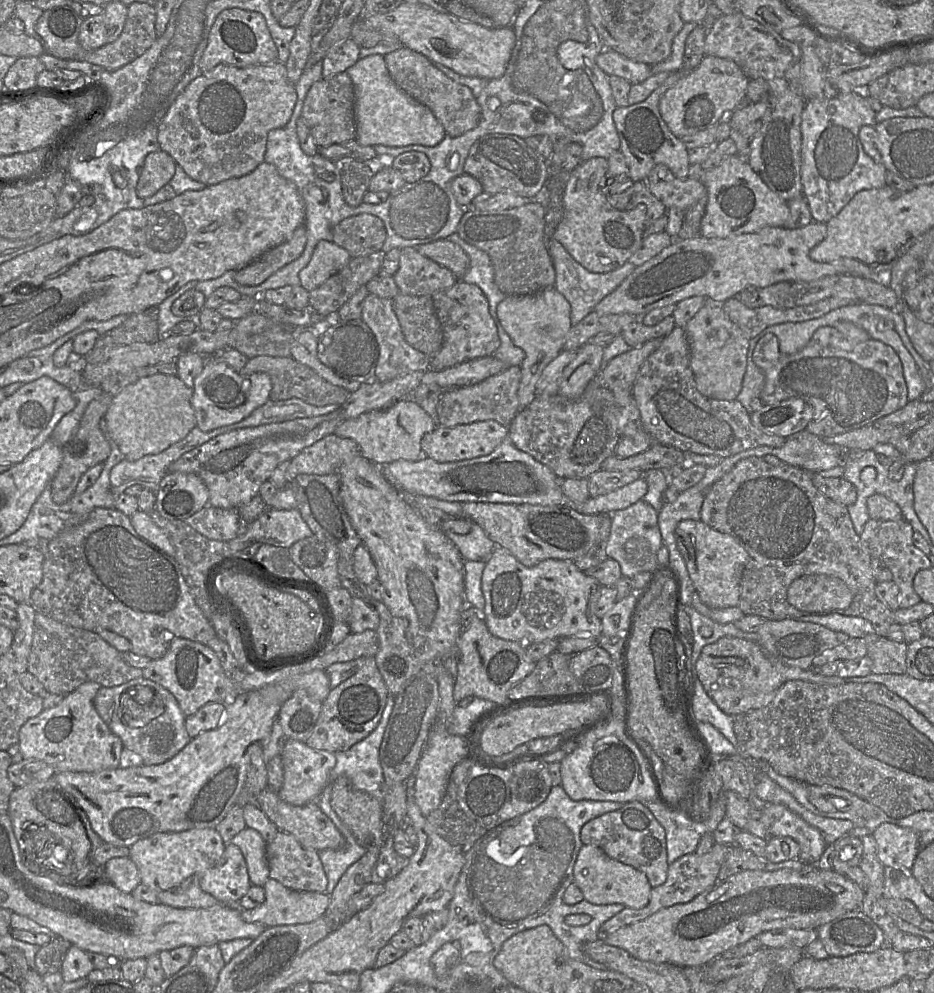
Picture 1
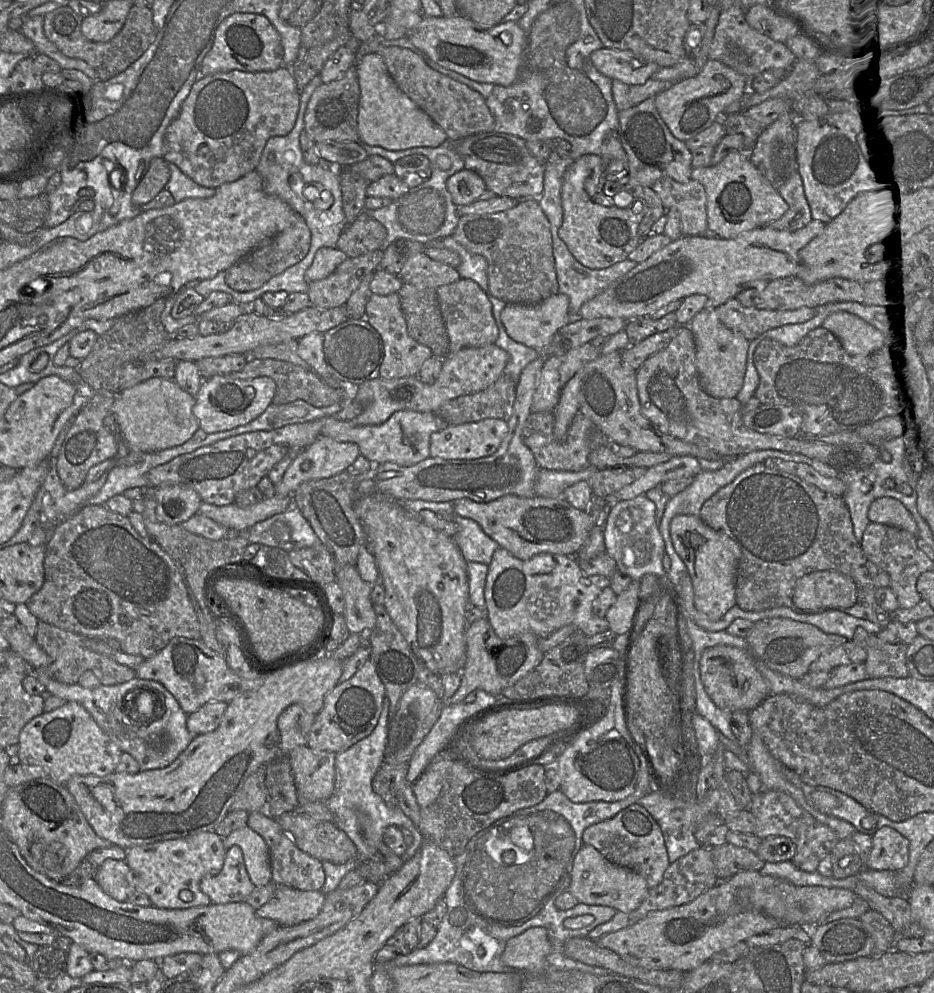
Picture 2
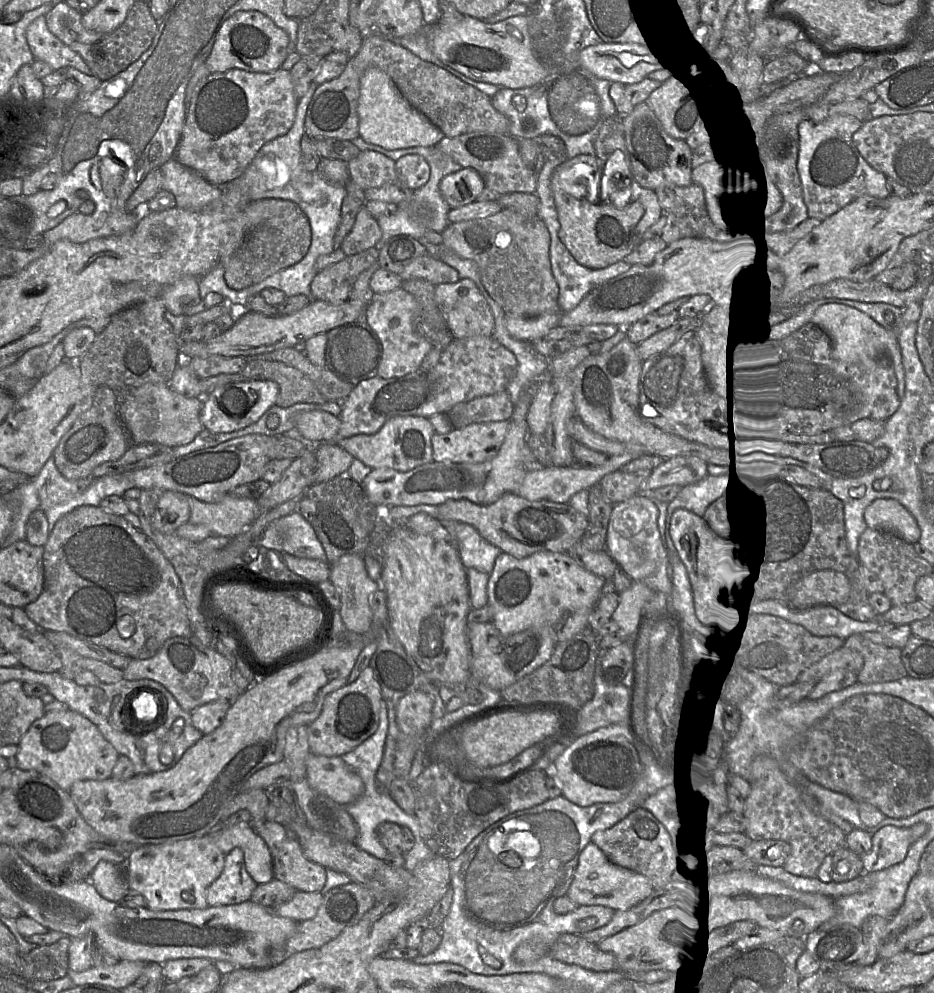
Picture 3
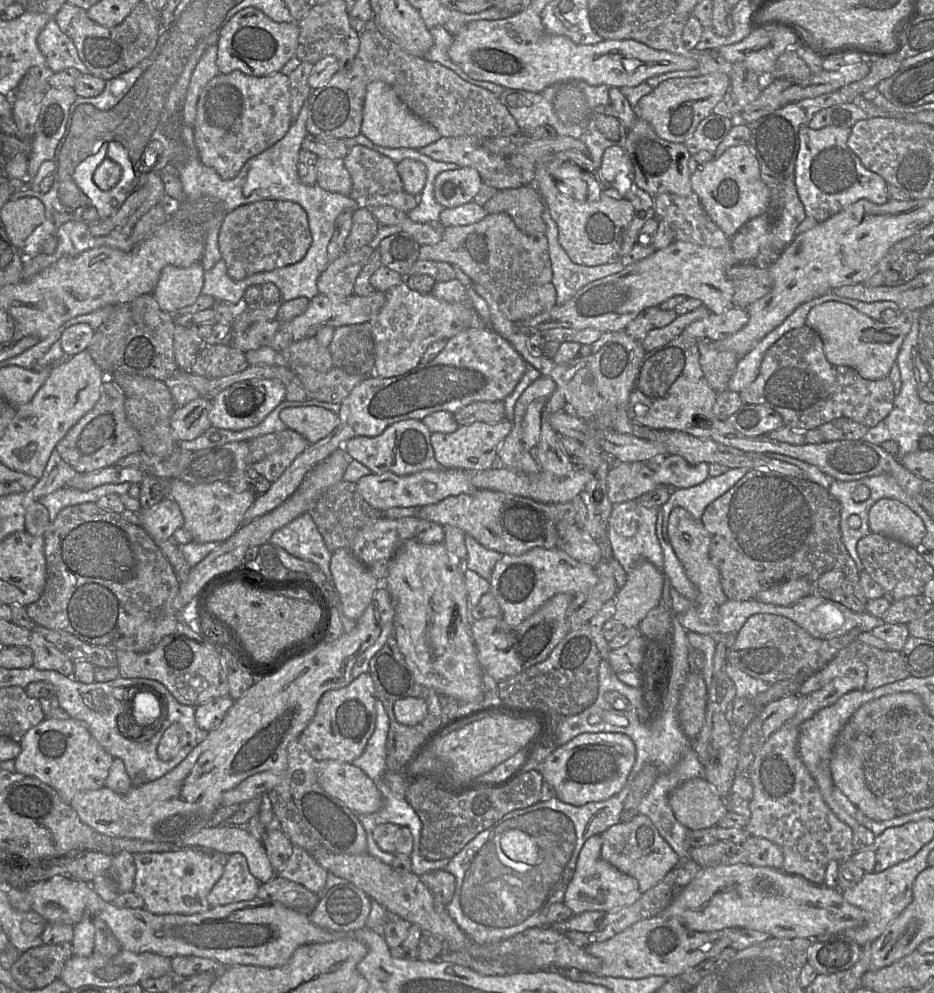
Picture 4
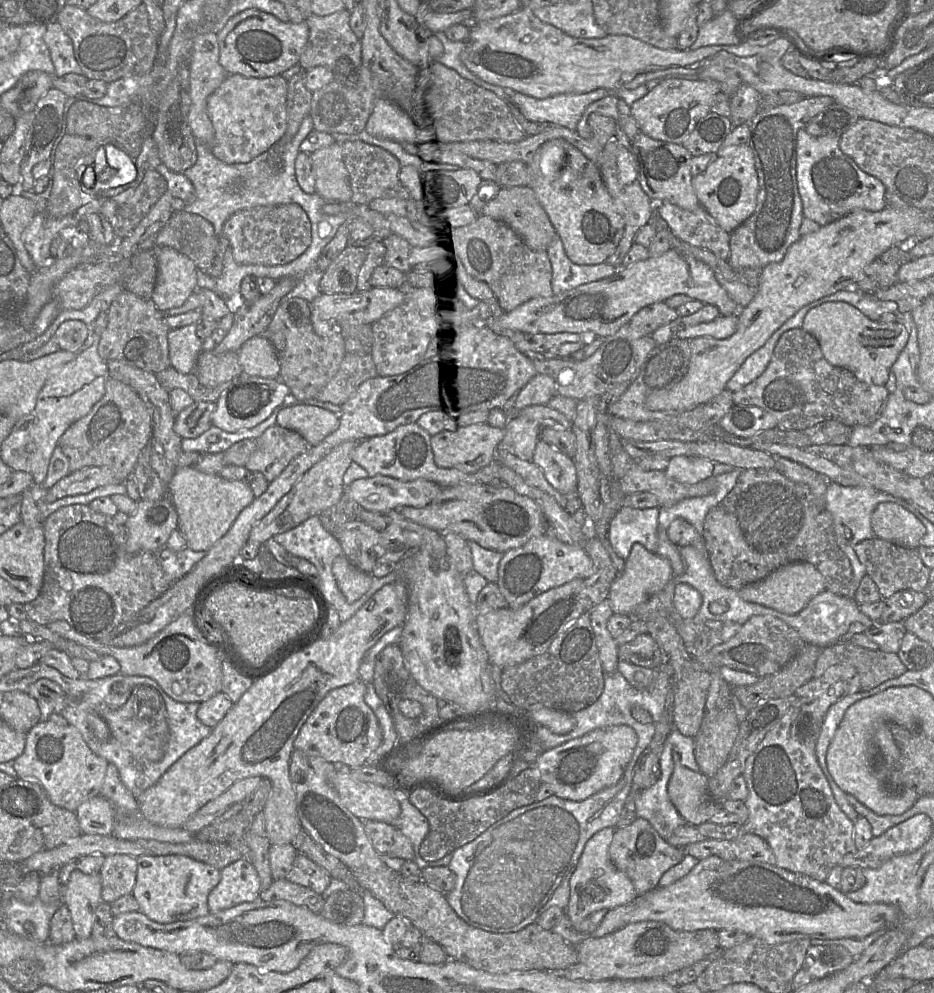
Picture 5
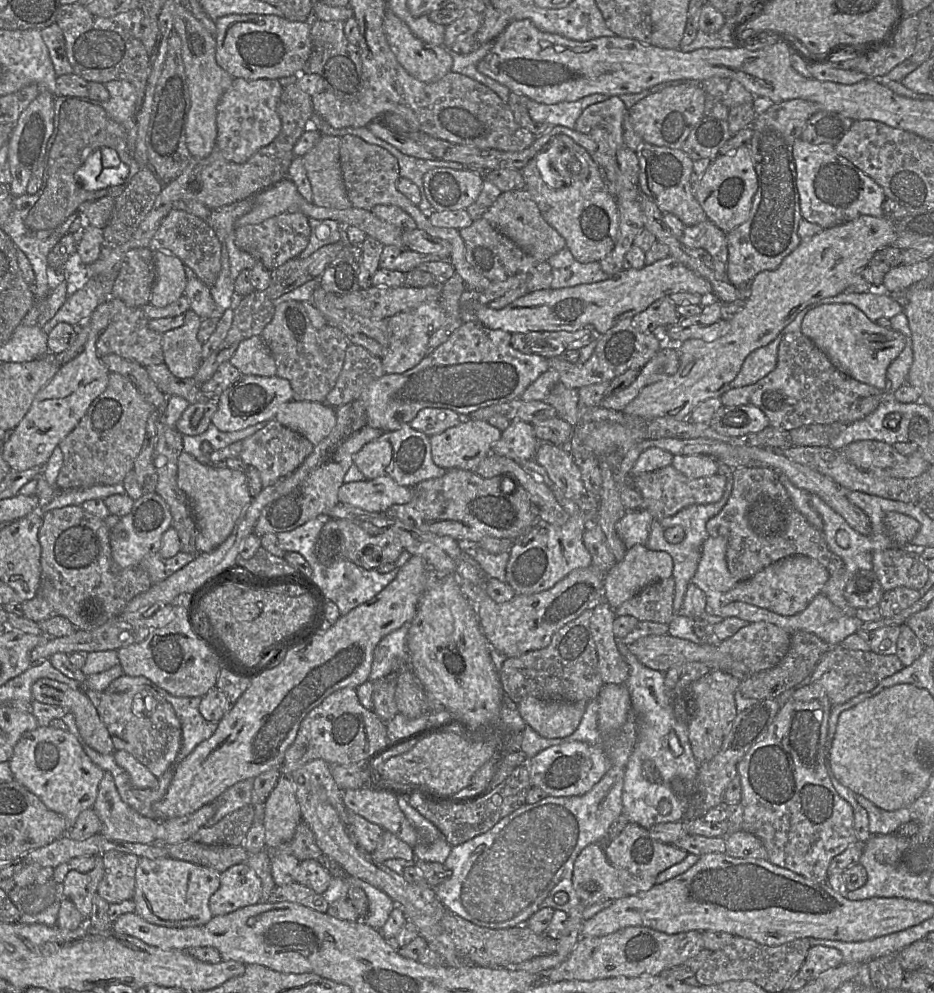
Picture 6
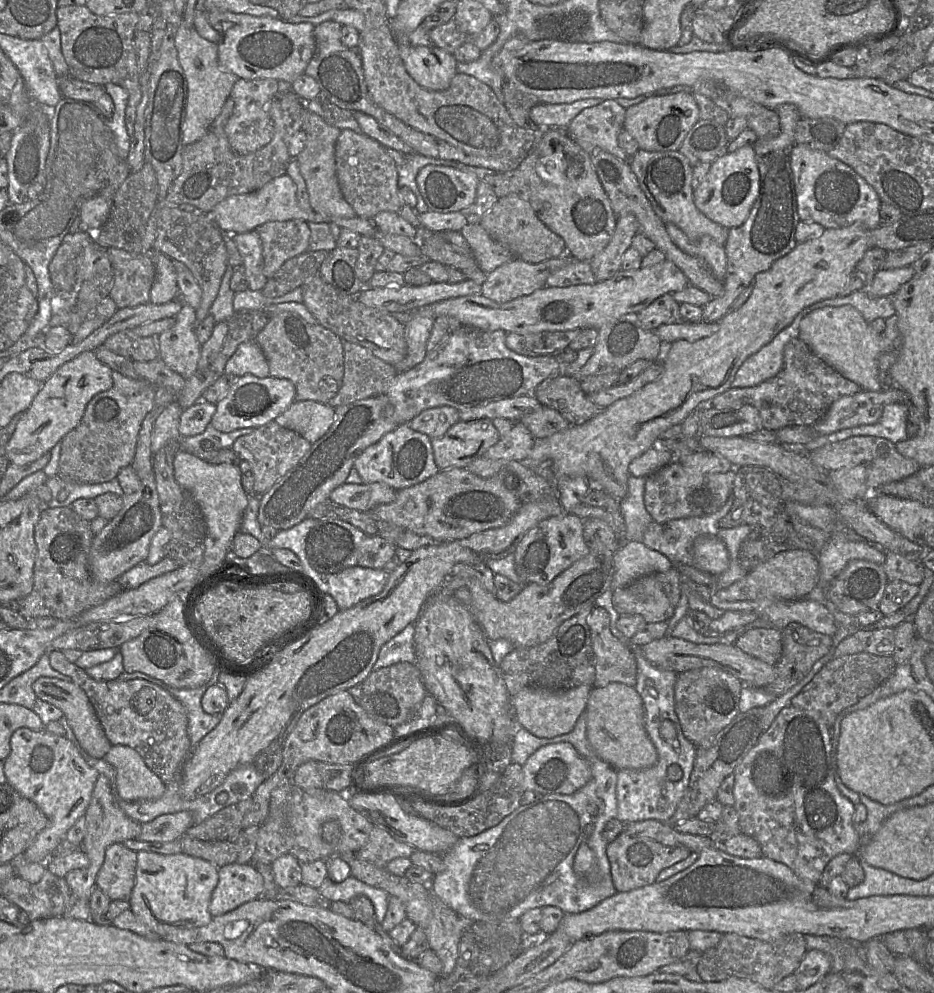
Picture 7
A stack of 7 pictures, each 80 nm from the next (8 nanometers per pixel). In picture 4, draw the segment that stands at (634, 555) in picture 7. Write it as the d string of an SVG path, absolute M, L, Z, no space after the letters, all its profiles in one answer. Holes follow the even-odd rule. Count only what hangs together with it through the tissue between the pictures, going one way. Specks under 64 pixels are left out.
M643 559L627 572L625 585L618 589L613 619L625 628L638 627L647 613L661 601L665 575L650 561Z

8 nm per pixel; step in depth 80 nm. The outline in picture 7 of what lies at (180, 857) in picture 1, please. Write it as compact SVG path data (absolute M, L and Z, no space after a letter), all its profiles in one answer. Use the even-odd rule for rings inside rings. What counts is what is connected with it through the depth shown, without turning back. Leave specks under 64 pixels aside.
M137 852L136 880L129 898L130 909L157 936L166 936L174 930L206 926L213 919L209 906L212 893L219 882L218 870L212 863L184 853L162 855Z

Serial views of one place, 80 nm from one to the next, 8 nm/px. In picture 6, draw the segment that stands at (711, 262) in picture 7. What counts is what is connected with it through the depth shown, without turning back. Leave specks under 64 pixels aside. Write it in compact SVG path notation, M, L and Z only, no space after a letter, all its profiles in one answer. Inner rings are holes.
M664 213L663 220L681 243L689 248L706 250L713 259L715 271L726 272L727 236L713 222L707 219L697 225L687 226L672 213Z

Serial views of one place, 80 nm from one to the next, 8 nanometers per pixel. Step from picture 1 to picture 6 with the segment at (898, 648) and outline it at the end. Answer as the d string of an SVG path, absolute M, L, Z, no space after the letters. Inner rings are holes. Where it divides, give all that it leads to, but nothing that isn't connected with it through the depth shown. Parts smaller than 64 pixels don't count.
M837 645L830 647L820 658L810 683L819 680L828 671L844 672L850 676L859 693L865 693L903 668L896 654L881 655L870 650L850 650Z

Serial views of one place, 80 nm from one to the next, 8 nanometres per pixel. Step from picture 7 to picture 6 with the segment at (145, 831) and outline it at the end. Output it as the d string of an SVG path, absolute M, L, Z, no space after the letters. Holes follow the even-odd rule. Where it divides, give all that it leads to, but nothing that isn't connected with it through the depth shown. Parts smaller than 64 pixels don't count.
M209 803L186 816L160 821L157 842L169 845L189 839L201 827L205 827L207 821L215 814L215 811L215 803Z

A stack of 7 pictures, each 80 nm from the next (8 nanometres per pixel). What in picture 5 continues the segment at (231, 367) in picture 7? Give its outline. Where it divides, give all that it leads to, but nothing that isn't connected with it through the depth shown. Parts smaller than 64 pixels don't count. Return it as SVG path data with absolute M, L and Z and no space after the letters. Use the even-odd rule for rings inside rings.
M265 336L247 340L238 351L238 360L243 374L262 378L277 379L280 364L277 352Z

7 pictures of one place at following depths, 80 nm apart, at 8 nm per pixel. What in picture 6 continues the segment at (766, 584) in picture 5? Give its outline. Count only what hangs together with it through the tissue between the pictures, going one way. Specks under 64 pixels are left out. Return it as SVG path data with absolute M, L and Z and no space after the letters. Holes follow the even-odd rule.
M796 555L785 557L767 566L751 578L738 582L721 596L723 605L739 601L768 609L783 616L792 616L803 611L822 592L829 579L827 569L816 559Z

